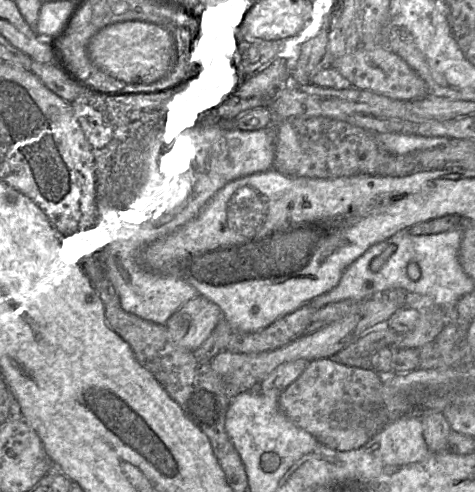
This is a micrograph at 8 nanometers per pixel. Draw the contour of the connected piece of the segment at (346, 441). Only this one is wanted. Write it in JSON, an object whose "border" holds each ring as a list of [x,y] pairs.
{"border":[[[318,358],[309,361],[302,374],[280,392],[278,405],[291,421],[322,444],[348,451],[366,444],[386,424],[382,396],[383,380],[374,369]]]}

